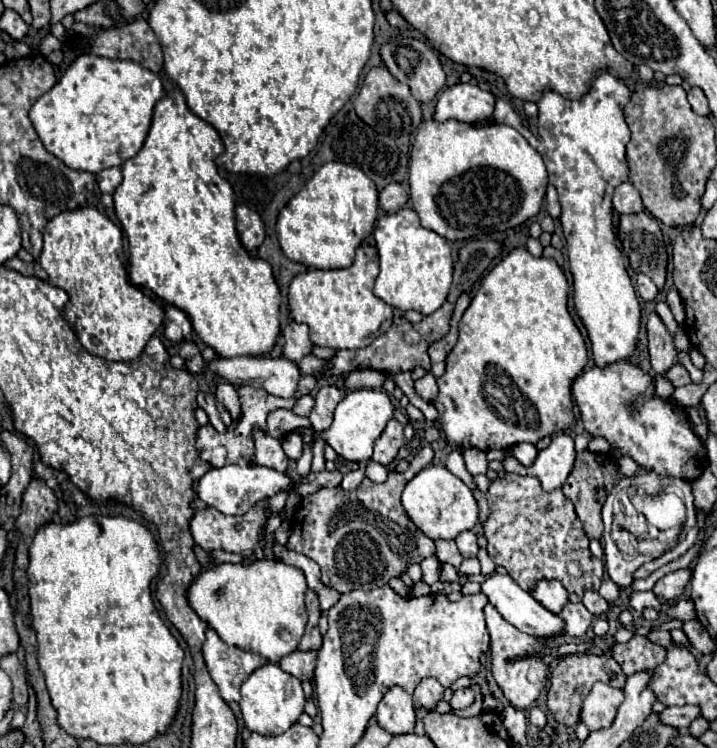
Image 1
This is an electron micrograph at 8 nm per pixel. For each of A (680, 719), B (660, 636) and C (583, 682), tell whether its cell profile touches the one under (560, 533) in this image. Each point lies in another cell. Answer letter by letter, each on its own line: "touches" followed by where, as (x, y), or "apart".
A: apart
B: apart
C: apart

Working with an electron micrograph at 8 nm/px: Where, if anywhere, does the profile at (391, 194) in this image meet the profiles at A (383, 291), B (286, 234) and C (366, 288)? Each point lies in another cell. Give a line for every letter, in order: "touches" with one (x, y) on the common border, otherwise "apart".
A: touches (395, 211)
B: touches (377, 200)
C: apart

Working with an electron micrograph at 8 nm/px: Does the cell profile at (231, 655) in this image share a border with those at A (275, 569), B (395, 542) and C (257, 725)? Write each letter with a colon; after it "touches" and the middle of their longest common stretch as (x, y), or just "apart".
A: touches (237, 646)
B: apart
C: touches (247, 678)

